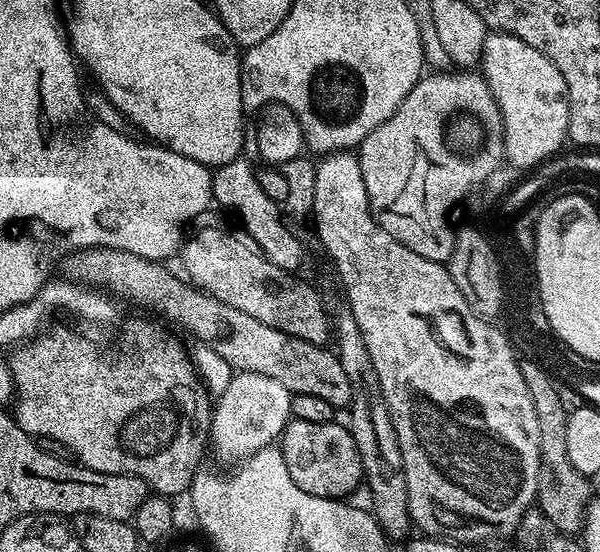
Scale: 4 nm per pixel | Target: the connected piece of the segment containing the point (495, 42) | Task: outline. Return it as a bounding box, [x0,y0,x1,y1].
[479,33,569,169]

